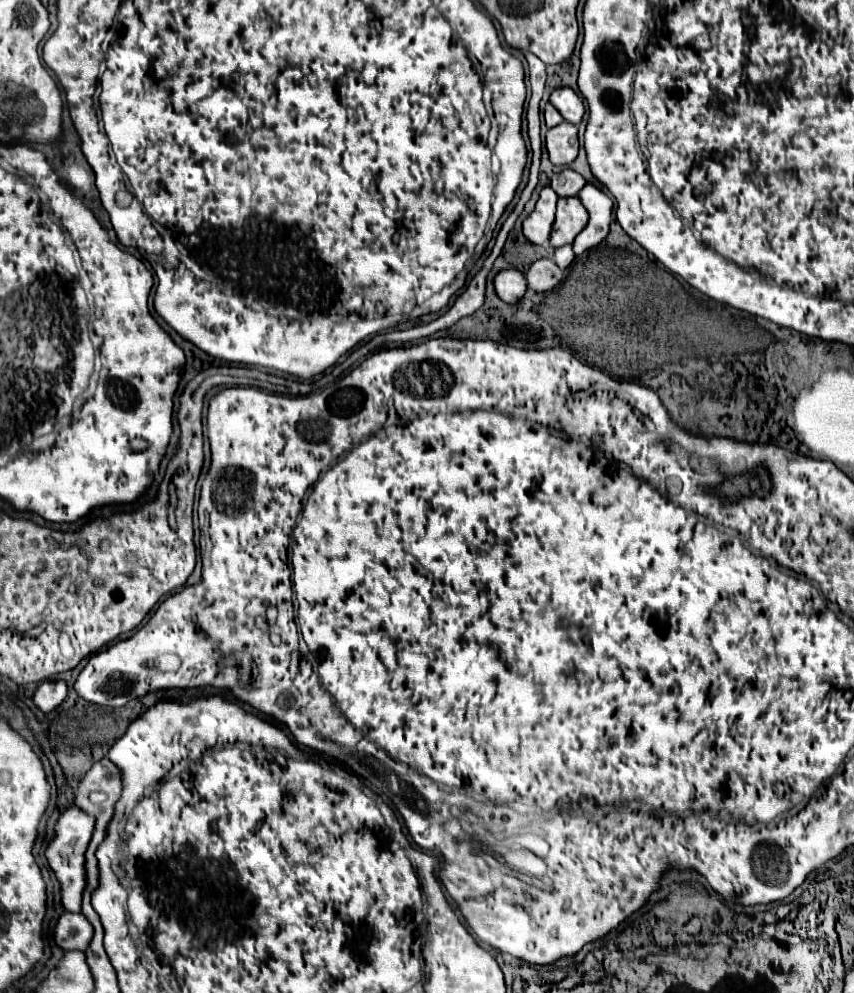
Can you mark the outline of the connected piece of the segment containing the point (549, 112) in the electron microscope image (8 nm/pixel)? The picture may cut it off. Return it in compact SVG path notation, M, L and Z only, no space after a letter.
M547 103L547 105L545 105L543 115L545 115L545 123L547 123L547 127L549 127L549 129L551 129L551 127L555 127L555 125L559 125L559 123L563 123L563 117L559 115L559 111L557 111L551 103Z

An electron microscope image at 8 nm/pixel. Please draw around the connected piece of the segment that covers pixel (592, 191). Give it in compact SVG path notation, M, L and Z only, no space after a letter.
M587 183L579 191L577 197L583 203L583 207L587 209L587 213L589 213L587 227L573 241L575 255L581 255L583 251L599 245L607 237L609 223L611 223L611 207L613 207L613 201L601 189L597 189L591 183Z

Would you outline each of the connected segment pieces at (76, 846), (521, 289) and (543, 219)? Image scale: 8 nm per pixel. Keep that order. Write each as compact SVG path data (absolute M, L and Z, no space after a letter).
M69 807L61 813L57 825L55 825L55 835L51 837L45 857L49 861L49 867L55 871L55 877L61 883L61 903L65 911L79 913L81 911L81 893L85 889L85 849L91 839L95 827L95 819L77 807Z
M517 269L499 271L493 277L493 287L495 287L495 295L505 303L517 303L527 291L525 275Z
M543 187L533 213L529 213L529 217L523 221L523 235L529 243L547 245L551 225L555 221L555 203L557 203L557 199L559 197L555 195L555 191L551 187Z

